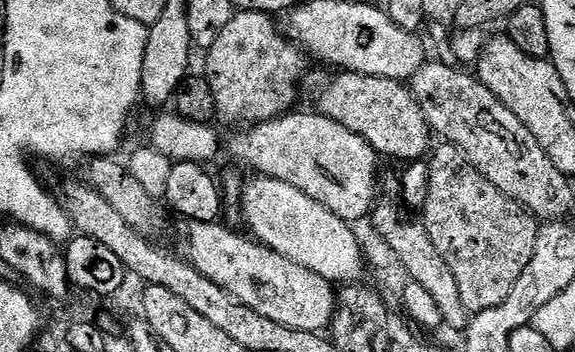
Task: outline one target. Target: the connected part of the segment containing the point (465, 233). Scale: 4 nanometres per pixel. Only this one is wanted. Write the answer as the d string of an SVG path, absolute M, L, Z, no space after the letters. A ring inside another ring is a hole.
M446 143L440 144L440 146L440 149L436 148L429 157L428 197L421 210L421 223L429 231L429 239L433 239L433 247L437 247L437 251L441 251L441 259L445 259L445 263L449 263L450 269L453 271L453 279L457 279L457 288L461 291L461 303L467 308L468 314L474 315L505 303L509 291L513 291L513 283L517 283L517 279L521 279L521 271L525 271L525 267L529 267L529 259L533 259L533 243L537 243L540 222L524 205L518 205L513 199L509 199L501 191L497 191L497 187L493 187L493 183L489 183L489 179L485 179L485 175L481 175L481 171L477 171L468 163L460 149Z

